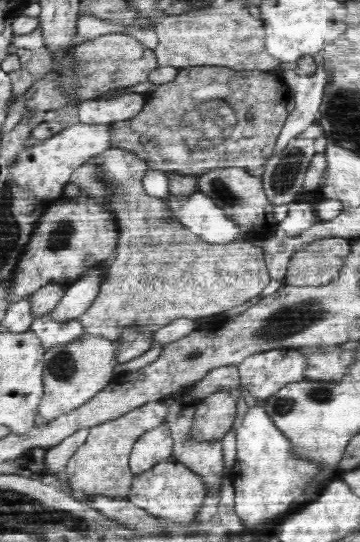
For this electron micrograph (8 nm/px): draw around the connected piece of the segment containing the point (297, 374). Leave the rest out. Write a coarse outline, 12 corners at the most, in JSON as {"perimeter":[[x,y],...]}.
{"perimeter":[[298,348],[269,349],[240,363],[243,391],[267,400],[306,375]]}

